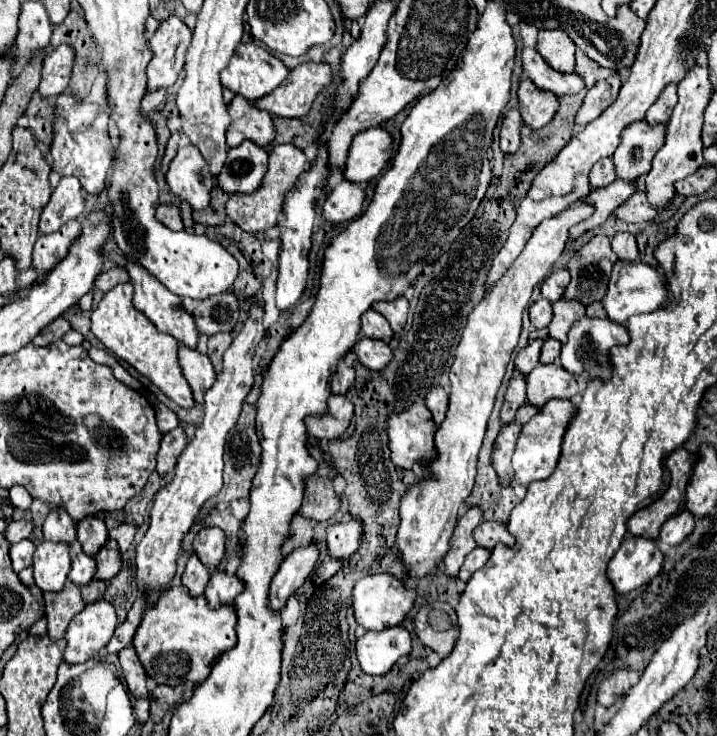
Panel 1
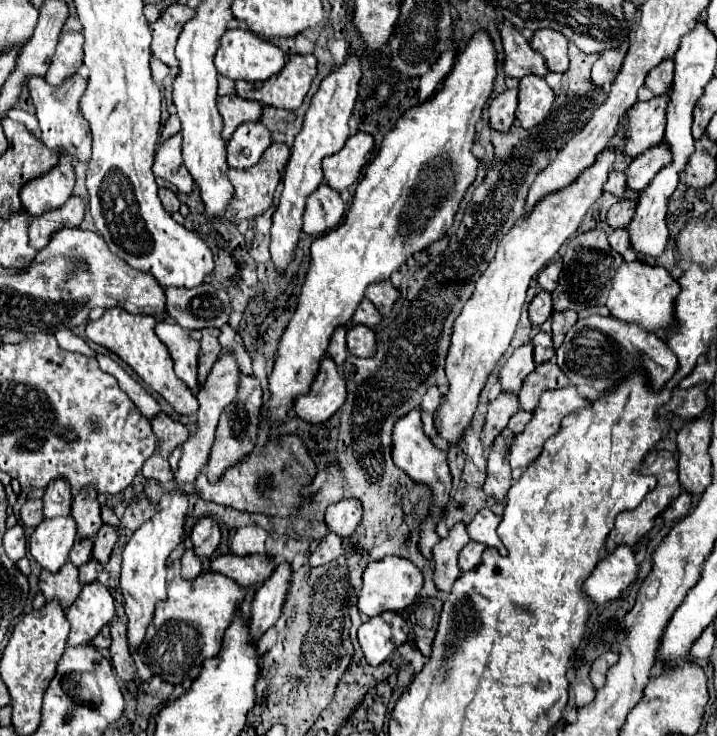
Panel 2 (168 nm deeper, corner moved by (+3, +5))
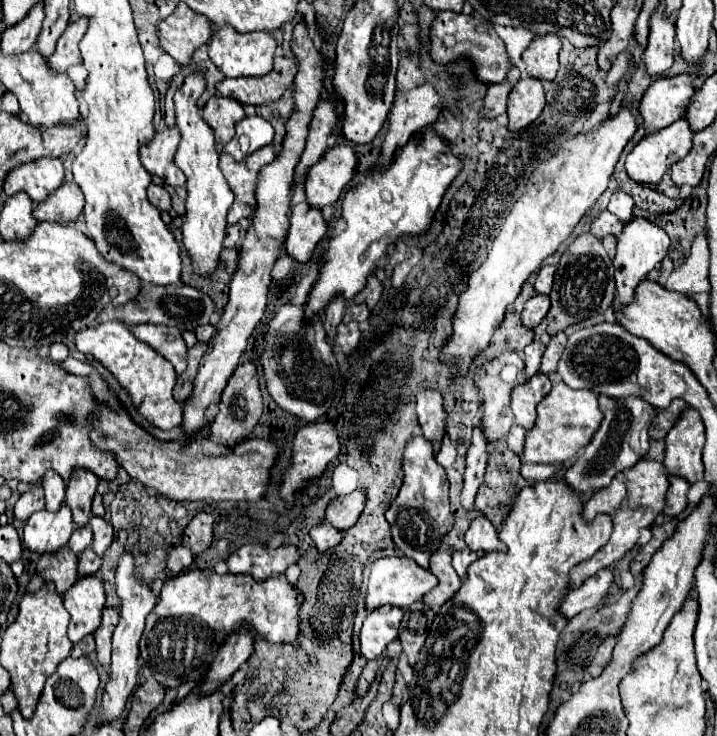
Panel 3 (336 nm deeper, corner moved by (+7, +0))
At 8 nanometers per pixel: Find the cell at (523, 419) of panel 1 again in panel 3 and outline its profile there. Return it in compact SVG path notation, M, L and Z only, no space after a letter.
M518 424L512 426L512 430L508 434L508 448L512 452L522 454L522 450L524 450L524 434L526 434L526 430L522 426L518 426Z

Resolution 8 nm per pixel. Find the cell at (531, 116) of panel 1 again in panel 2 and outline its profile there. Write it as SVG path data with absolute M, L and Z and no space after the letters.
M526 75L520 79L518 85L520 91L520 103L516 109L516 119L524 129L532 129L548 117L548 111L554 103L554 91L548 87L548 83L542 77Z

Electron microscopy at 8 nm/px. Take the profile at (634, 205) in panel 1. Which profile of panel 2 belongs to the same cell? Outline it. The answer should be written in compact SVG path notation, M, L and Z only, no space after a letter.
M620 199L608 211L608 223L610 223L610 227L612 229L626 227L628 221L632 221L634 211L636 211L636 199Z

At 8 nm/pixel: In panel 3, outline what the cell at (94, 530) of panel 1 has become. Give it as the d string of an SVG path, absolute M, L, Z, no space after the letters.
M74 468L70 482L66 486L66 504L72 510L72 518L76 526L86 526L92 512L90 504L96 494L98 476L86 468Z

